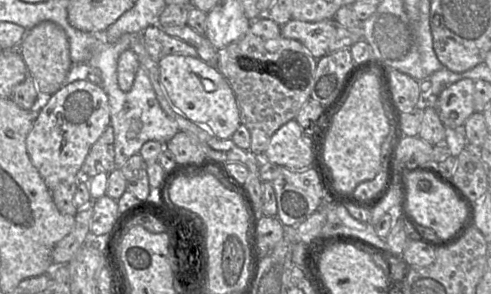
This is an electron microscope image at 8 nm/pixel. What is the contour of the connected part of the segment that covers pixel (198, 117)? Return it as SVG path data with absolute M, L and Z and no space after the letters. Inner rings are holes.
M178 54L163 57L158 65L164 94L174 106L216 137L231 139L241 124L240 112L231 86L216 66L199 57Z

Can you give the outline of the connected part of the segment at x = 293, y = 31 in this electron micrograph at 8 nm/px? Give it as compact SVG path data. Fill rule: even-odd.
M292 18L281 26L281 33L286 38L299 41L313 57L320 59L329 53L337 26L334 19L306 22Z

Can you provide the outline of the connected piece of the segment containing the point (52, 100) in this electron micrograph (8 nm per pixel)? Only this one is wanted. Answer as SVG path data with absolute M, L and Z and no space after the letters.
M75 80L69 83L66 83L63 87L61 87L56 93L51 95L47 101L47 103L41 108L39 114L33 124L33 127L26 138L26 146L28 155L36 167L42 178L44 179L47 187L51 190L55 186L57 186L61 182L79 182L79 180L85 180L84 178L80 178L80 171L83 166L83 163L93 146L93 144L100 138L103 132L110 126L111 118L110 118L110 108L108 97L104 92L103 88L100 85L96 85L90 83L86 80Z

